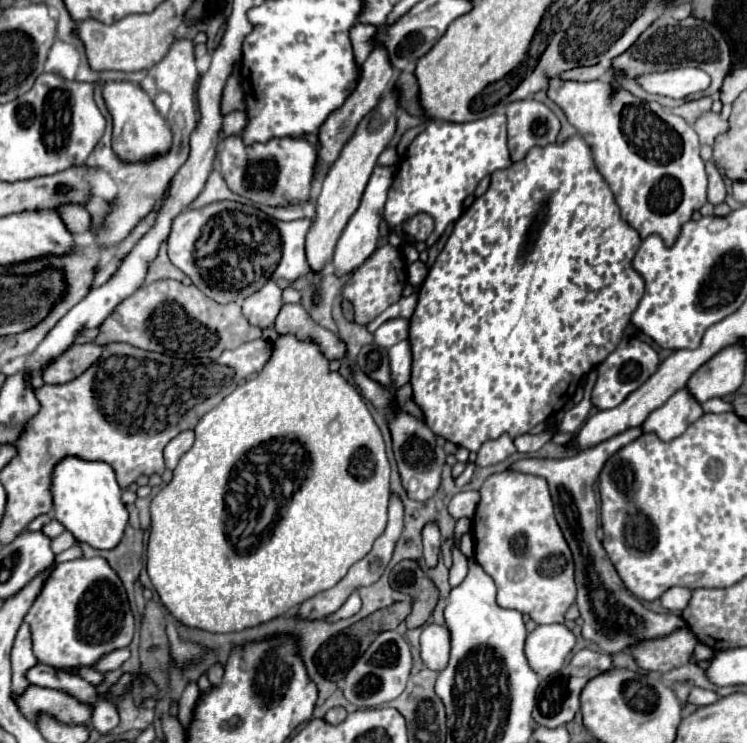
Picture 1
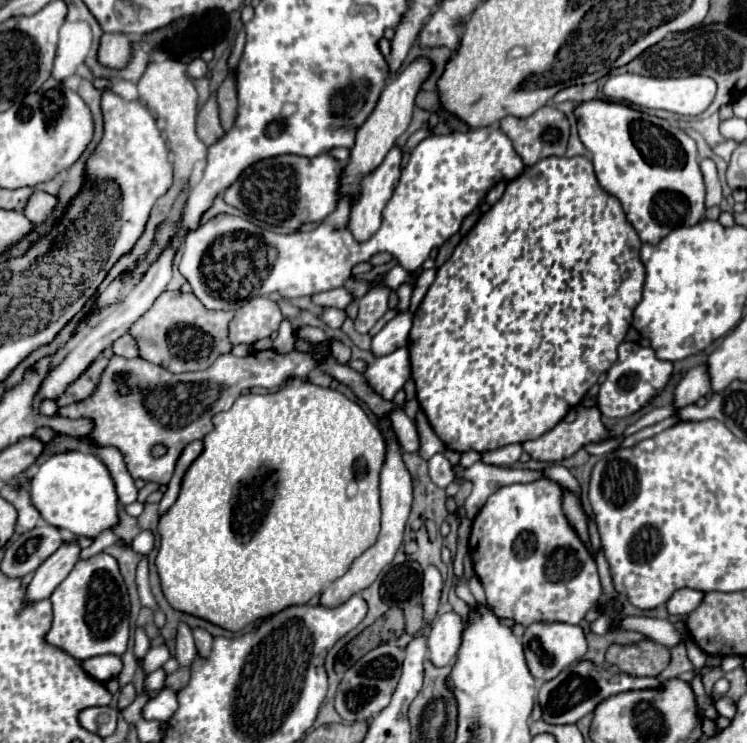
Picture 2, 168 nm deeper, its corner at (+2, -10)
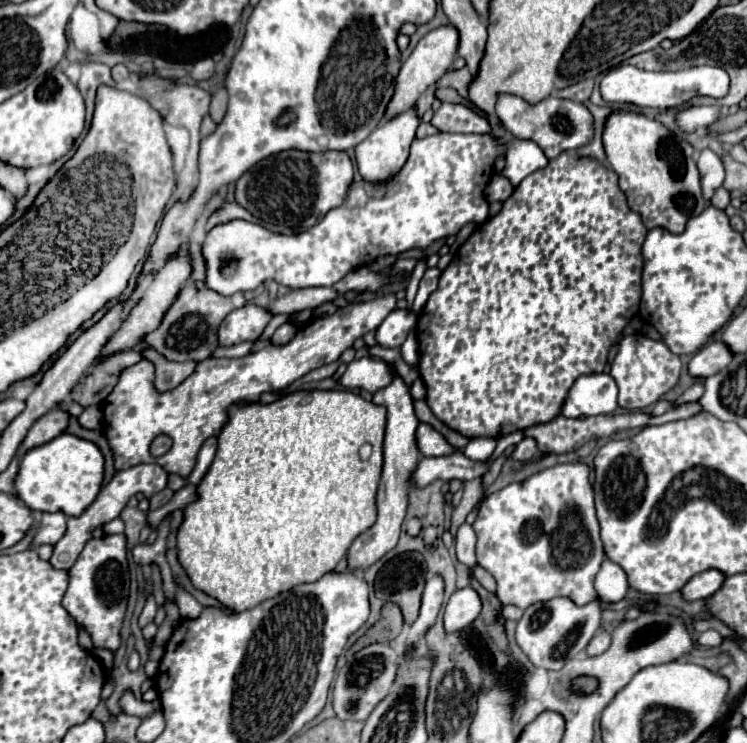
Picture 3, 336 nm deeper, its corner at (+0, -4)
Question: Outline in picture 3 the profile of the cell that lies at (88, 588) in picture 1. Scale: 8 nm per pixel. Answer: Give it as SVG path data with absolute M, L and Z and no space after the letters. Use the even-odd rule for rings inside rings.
M112 534L104 538L92 538L80 552L76 564L68 572L68 590L62 606L74 618L78 628L84 628L94 648L106 648L116 652L122 644L120 630L128 604L128 560L126 560L126 538L124 534Z

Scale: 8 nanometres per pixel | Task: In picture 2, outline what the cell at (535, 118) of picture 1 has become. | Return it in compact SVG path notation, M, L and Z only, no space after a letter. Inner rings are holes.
M542 106L538 112L534 112L528 118L506 116L504 120L500 120L500 130L512 140L516 152L520 154L520 158L524 160L526 166L532 166L538 160L548 158L548 156L564 156L566 146L568 146L568 138L570 138L568 118L564 112L556 110L554 106Z

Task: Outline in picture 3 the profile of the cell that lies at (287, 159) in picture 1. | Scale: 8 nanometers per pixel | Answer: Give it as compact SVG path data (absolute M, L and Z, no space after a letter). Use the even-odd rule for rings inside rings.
M286 150L254 164L236 182L234 198L240 206L264 222L300 230L314 226L328 210L338 208L344 202L352 176L354 170L346 152L328 150L320 154L308 154L300 150Z

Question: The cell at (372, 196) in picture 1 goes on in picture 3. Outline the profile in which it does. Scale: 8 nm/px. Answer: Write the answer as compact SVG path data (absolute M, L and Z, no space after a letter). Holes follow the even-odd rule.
M414 108L398 114L390 122L380 124L364 142L360 142L356 146L356 162L358 162L360 176L370 184L384 184L384 182L392 180L408 160L408 150L414 140L414 132L416 132L418 124L420 124L420 120L416 118Z

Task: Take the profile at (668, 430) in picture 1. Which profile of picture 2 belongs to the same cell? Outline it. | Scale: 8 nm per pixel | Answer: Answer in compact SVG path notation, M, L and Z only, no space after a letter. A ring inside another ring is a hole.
M704 362L686 372L686 376L682 378L682 382L676 388L674 406L682 408L688 404L694 404L698 398L706 396L710 390L712 388L710 388L710 380L708 380L708 364Z

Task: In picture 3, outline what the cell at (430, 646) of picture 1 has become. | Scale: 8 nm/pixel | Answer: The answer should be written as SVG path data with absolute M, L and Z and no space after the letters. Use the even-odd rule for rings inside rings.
M470 586L456 590L448 600L448 612L444 610L444 630L450 634L470 626L478 618L480 610L480 598Z

